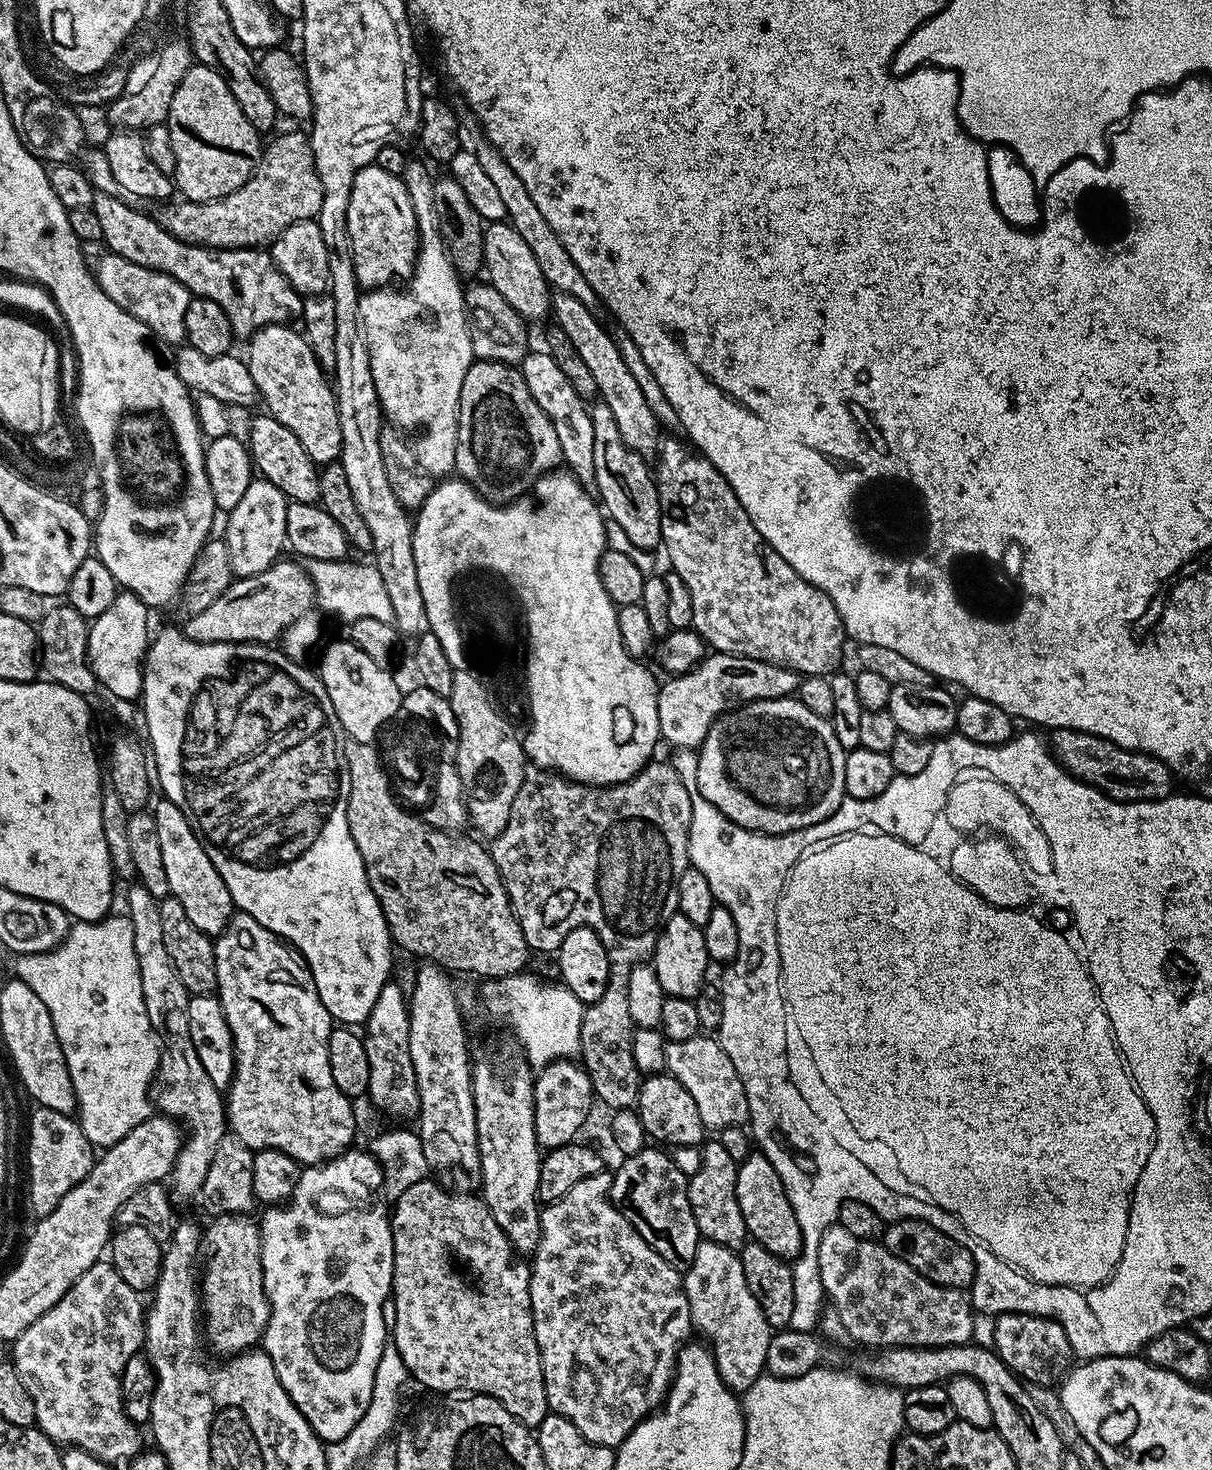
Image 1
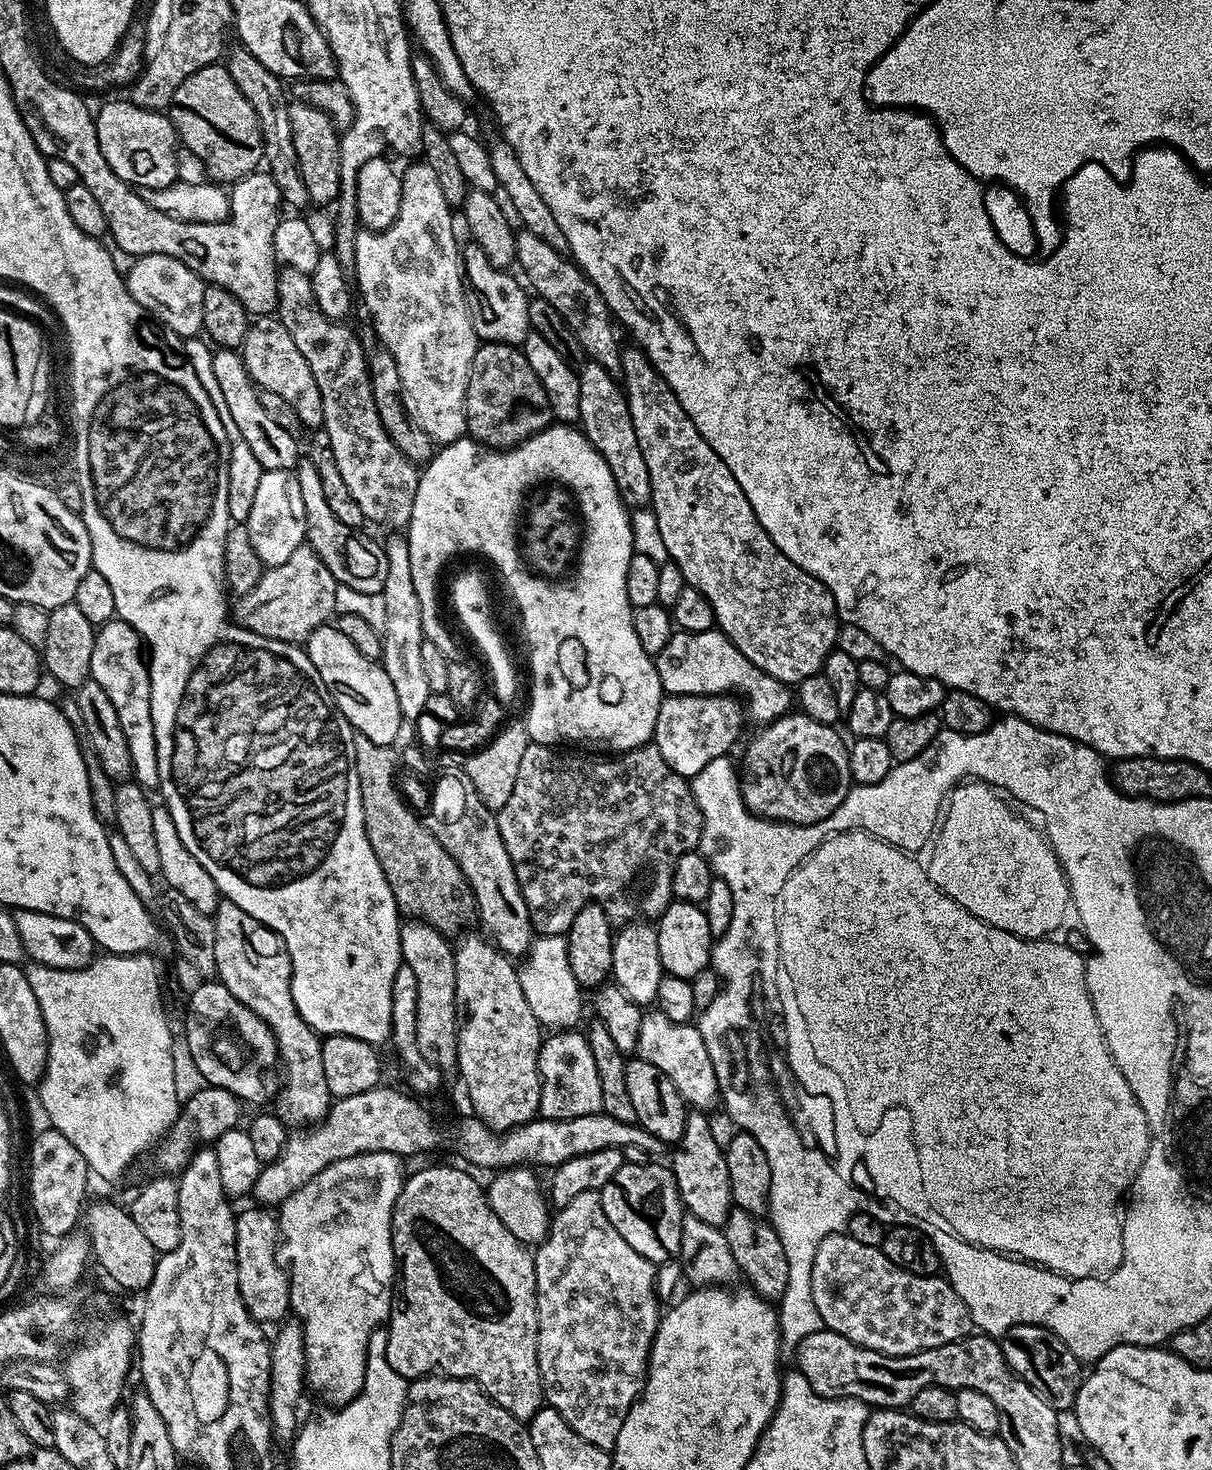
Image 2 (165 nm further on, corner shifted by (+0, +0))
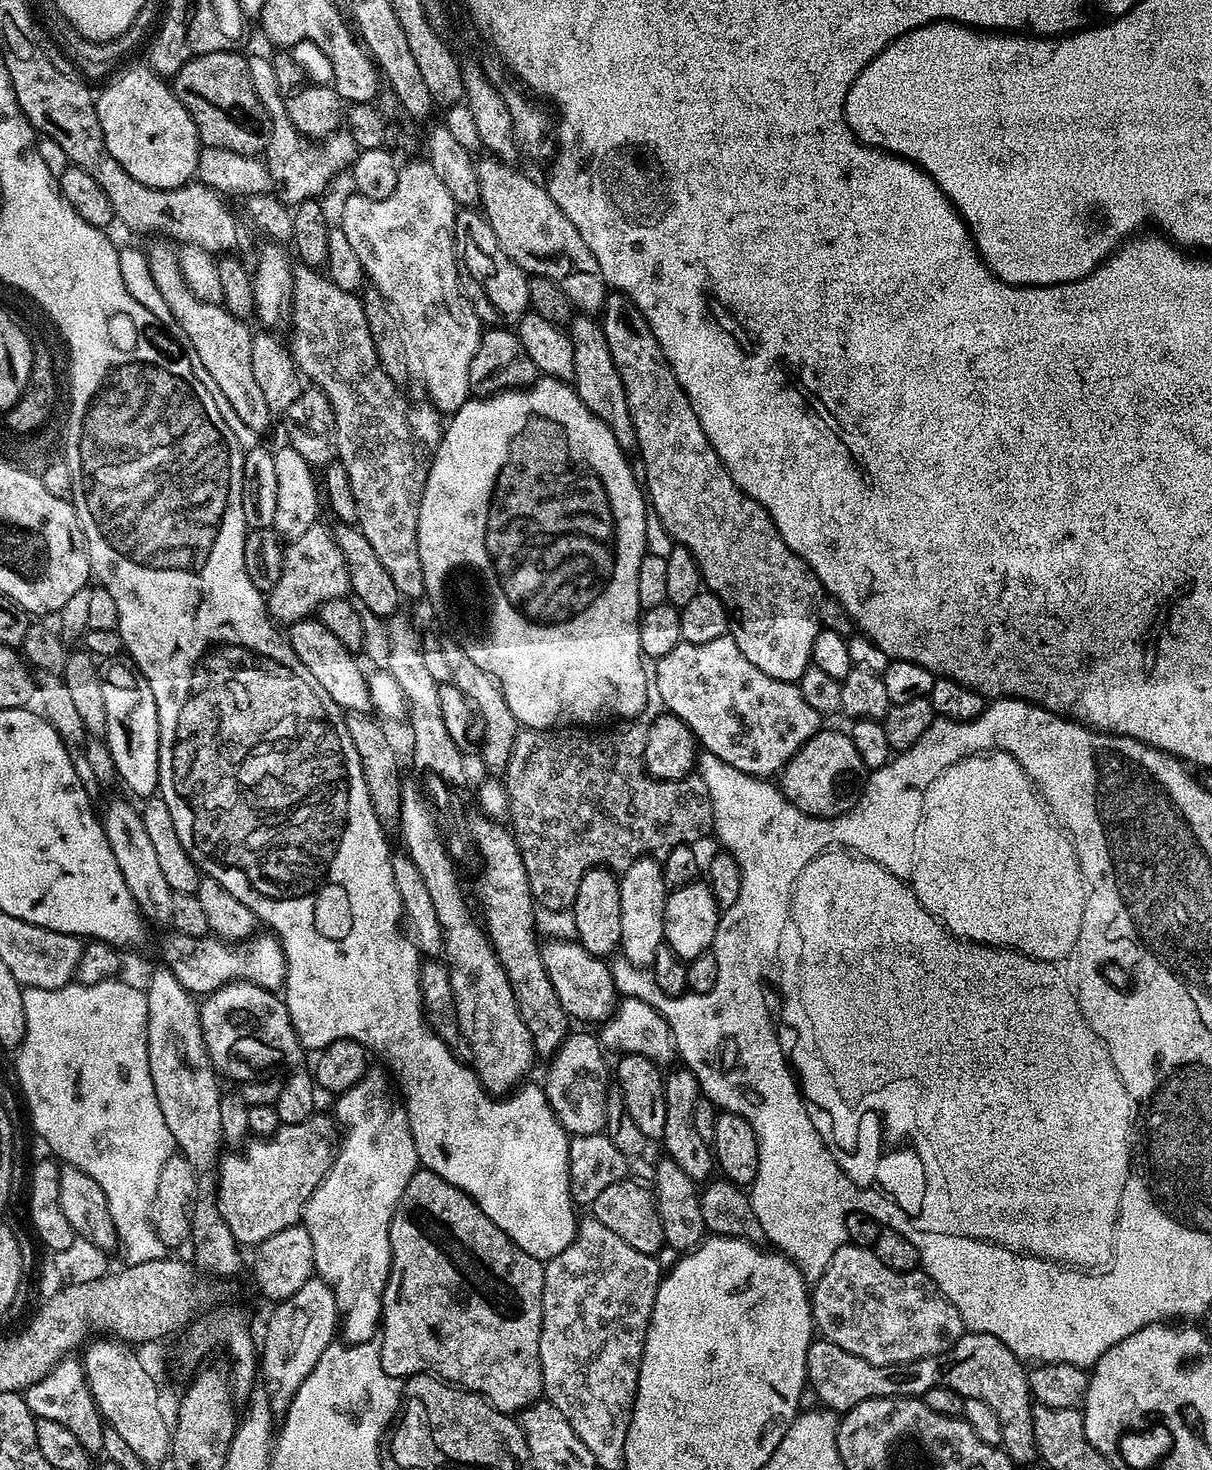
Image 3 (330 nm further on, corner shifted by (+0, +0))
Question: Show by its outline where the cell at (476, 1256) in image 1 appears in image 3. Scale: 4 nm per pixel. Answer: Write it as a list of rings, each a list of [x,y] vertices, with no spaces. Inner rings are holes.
[[[418,1170],[410,1178],[402,1198],[392,1211],[390,1222],[390,1250],[392,1251],[392,1265],[388,1281],[384,1287],[384,1311],[382,1313],[382,1339],[380,1340],[380,1357],[382,1370],[386,1374],[407,1378],[421,1374],[435,1374],[445,1382],[451,1382],[469,1392],[483,1396],[489,1404],[493,1404],[500,1412],[519,1414],[524,1408],[544,1396],[544,1379],[540,1369],[540,1331],[542,1330],[542,1290],[544,1289],[544,1264],[536,1260],[526,1250],[509,1238],[505,1232],[498,1230],[486,1214],[461,1188],[450,1186],[438,1174],[427,1170]]]

